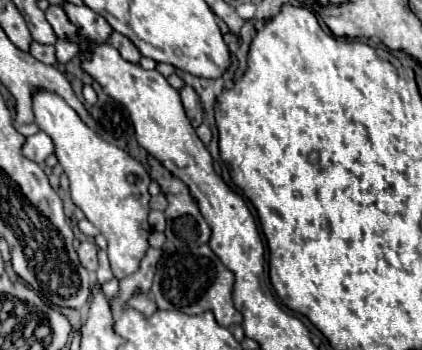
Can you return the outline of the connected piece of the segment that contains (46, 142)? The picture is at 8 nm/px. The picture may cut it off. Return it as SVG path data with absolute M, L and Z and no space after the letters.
M36 133L36 135L30 135L26 137L26 143L22 147L22 155L38 165L44 163L44 159L48 155L52 155L52 139L46 135L46 133Z

